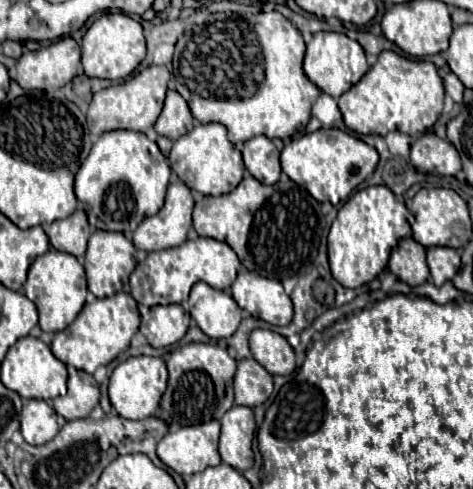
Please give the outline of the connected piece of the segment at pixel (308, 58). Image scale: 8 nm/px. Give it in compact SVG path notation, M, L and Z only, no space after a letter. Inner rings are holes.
M317 32L313 34L313 40L307 44L303 70L307 78L325 94L339 98L343 92L347 92L353 84L361 80L361 76L369 70L365 62L365 52L359 42L347 38L345 34L337 32Z

